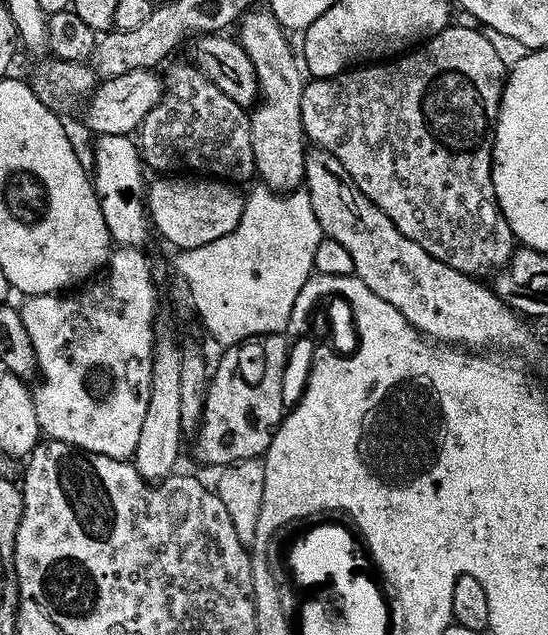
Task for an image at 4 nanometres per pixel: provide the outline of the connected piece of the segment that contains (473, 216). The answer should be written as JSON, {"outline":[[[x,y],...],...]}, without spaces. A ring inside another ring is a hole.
{"outline":[[[451,24],[434,38],[427,38],[417,48],[393,60],[383,60],[377,64],[363,64],[331,78],[315,78],[307,81],[302,88],[300,112],[302,113],[302,133],[317,149],[327,150],[336,160],[340,160],[342,173],[354,183],[358,191],[368,196],[368,200],[372,200],[372,204],[376,204],[376,208],[380,208],[380,212],[384,212],[384,216],[388,216],[388,220],[392,220],[392,224],[396,224],[401,234],[408,236],[408,240],[414,240],[416,244],[420,244],[420,248],[424,248],[428,256],[456,268],[460,273],[483,276],[482,274],[489,275],[507,266],[516,249],[514,233],[508,220],[502,214],[492,180],[494,125],[498,122],[498,109],[502,103],[502,88],[506,84],[508,67],[500,60],[494,42],[486,39],[487,35],[481,29],[470,26]]]}

